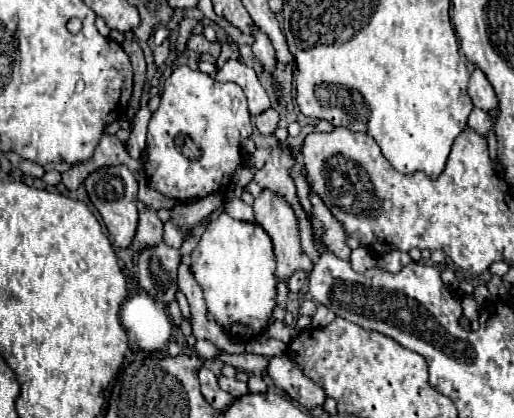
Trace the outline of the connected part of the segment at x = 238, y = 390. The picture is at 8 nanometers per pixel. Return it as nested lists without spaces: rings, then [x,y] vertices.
[[[221,374],[217,380],[219,380],[219,386],[221,386],[225,392],[229,392],[231,396],[235,396],[235,398],[247,394],[247,384],[245,384],[245,382],[239,382],[237,378],[227,378],[227,376]]]

